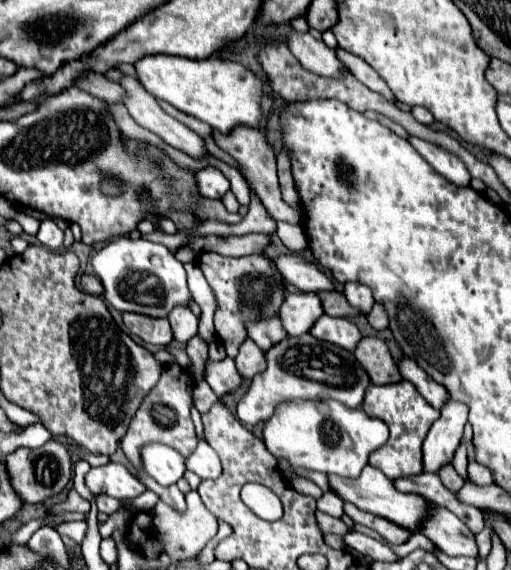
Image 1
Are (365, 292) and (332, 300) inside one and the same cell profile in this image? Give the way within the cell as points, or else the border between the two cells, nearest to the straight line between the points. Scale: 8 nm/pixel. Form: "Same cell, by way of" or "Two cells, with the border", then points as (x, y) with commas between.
Two cells, with the border (340, 288), (342, 292), (345, 294), (347, 301), (349, 301), (349, 303), (352, 306), (358, 307), (360, 310), (363, 310), (366, 314)

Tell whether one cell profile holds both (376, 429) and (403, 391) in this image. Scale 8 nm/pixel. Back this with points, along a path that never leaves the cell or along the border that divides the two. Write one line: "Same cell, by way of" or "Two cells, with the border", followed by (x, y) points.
Two cells, with the border (362, 408), (368, 416), (384, 421), (390, 433), (388, 441), (370, 454), (368, 464)

